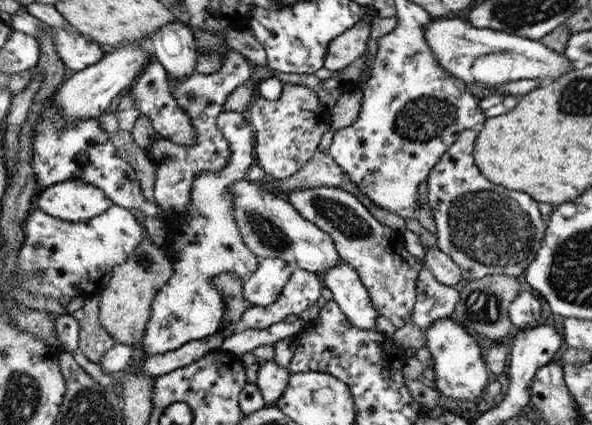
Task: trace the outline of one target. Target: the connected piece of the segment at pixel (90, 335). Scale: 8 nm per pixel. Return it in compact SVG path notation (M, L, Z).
M100 296L87 298L82 310L83 320L78 322L80 324L78 346L91 362L100 364L104 354L116 344L116 340L101 324Z

